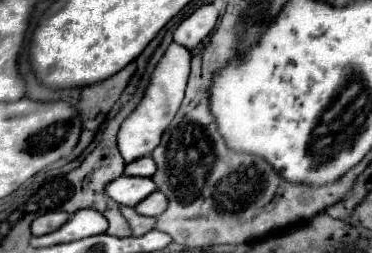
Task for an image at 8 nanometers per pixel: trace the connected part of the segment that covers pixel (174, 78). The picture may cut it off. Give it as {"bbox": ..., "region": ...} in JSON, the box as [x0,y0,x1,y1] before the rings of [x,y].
{"bbox":[117,43,191,163],"region":[[[171,43],[167,53],[163,55],[161,63],[157,65],[151,83],[147,87],[147,93],[143,97],[143,101],[137,105],[137,109],[123,121],[117,141],[119,141],[119,151],[125,159],[125,163],[131,163],[139,157],[151,155],[153,149],[159,145],[163,131],[167,129],[167,125],[173,121],[181,101],[183,101],[183,93],[185,93],[185,85],[187,85],[187,77],[189,77],[189,61],[191,61],[191,53],[177,45]]]}

